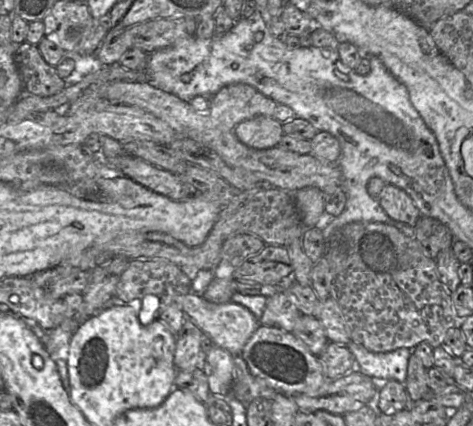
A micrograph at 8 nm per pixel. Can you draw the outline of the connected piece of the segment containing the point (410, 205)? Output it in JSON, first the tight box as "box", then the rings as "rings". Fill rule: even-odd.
{"box":[379,184,421,227],"rings":[[[387,184],[379,199],[386,214],[398,222],[415,227],[421,214],[411,197],[401,188]]]}

